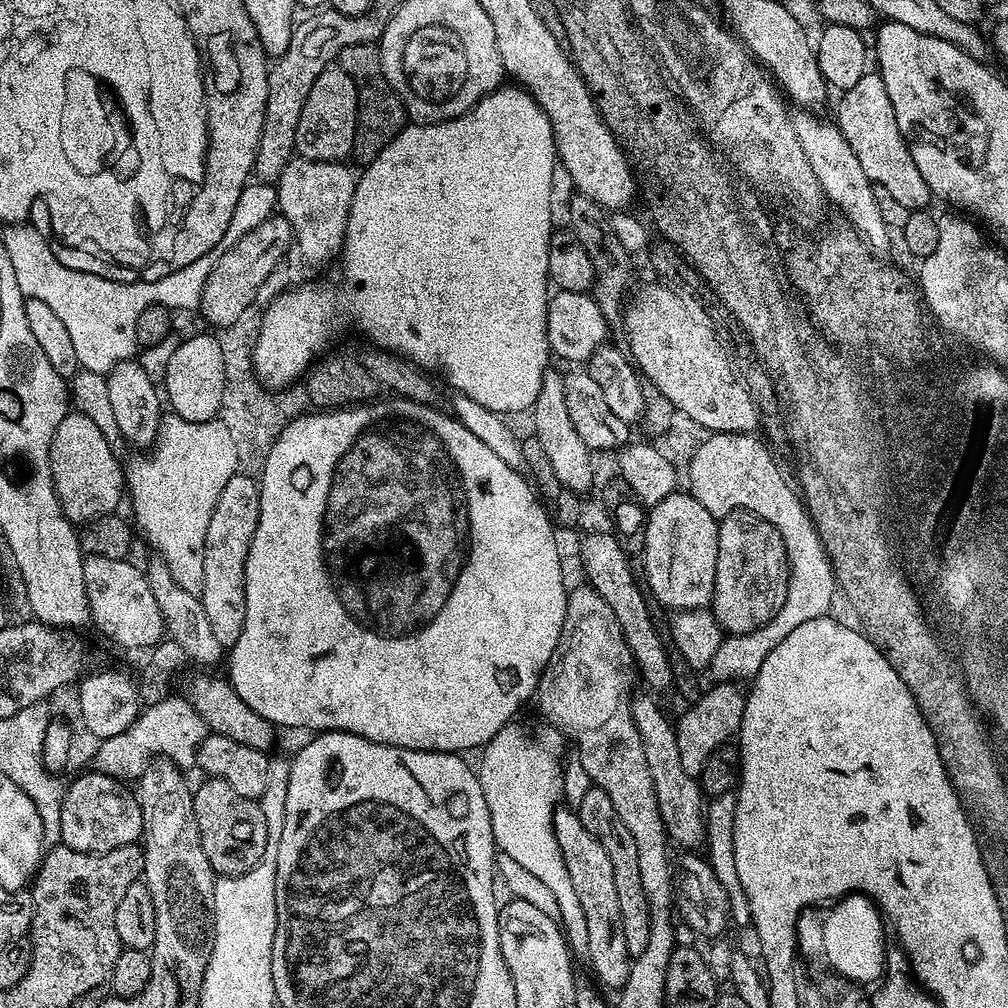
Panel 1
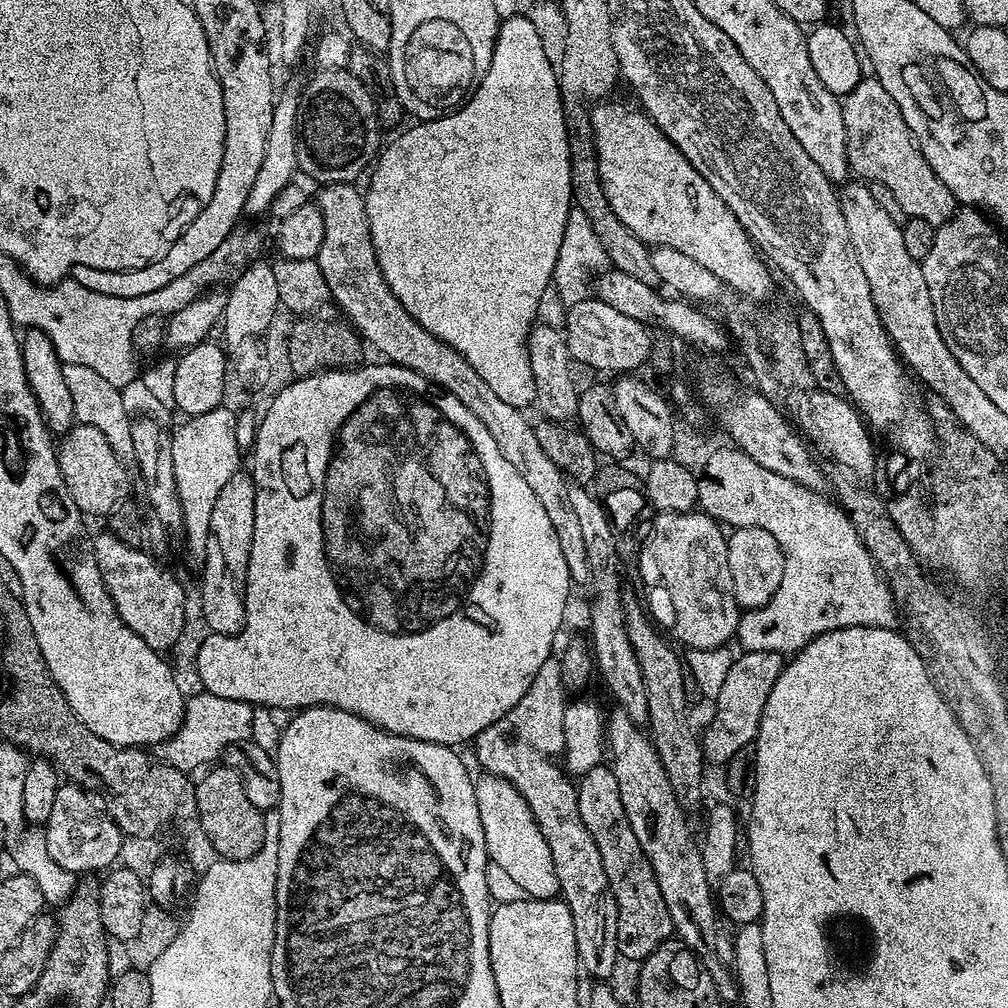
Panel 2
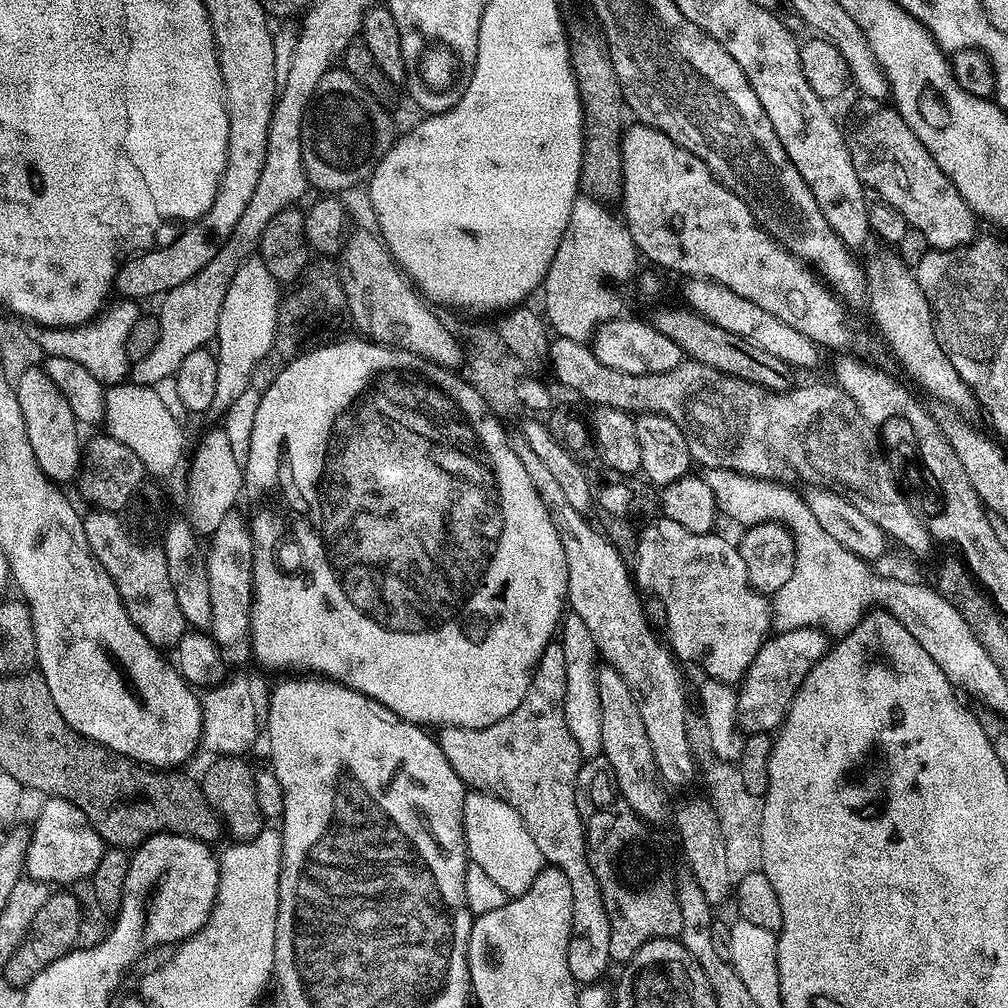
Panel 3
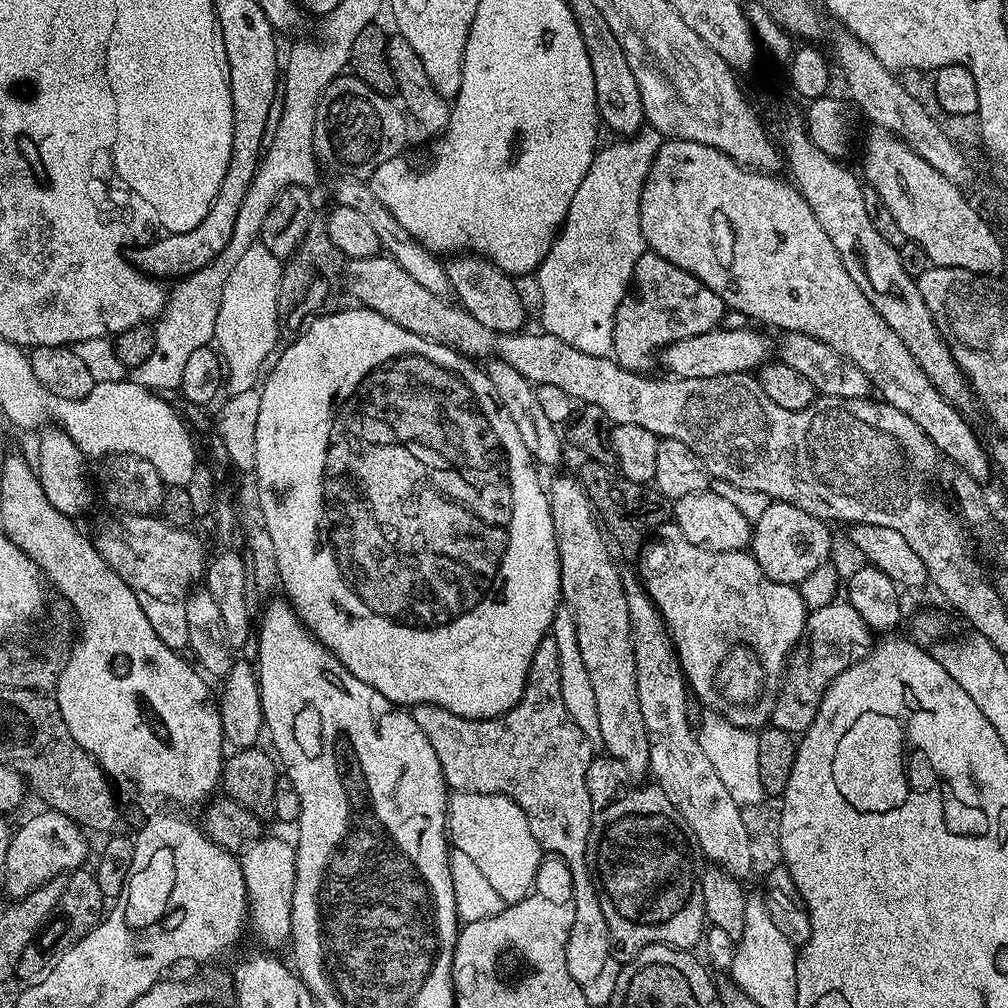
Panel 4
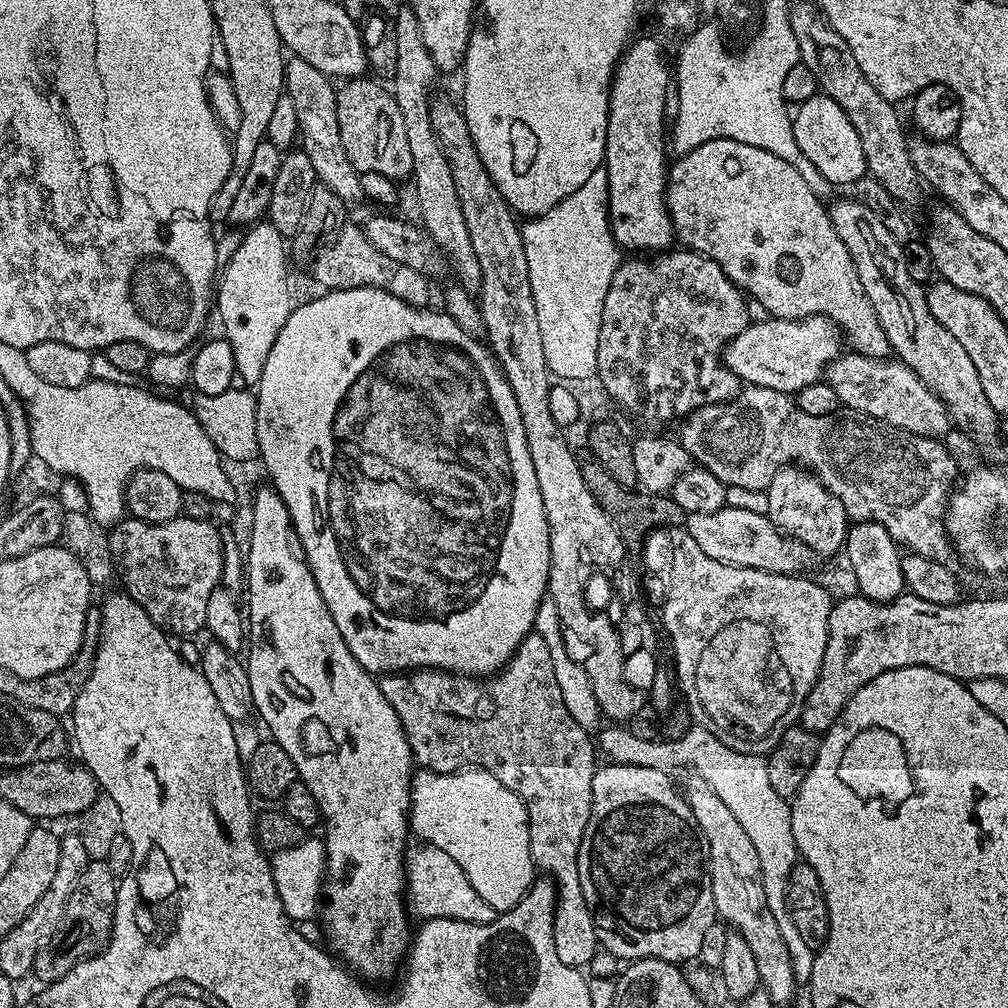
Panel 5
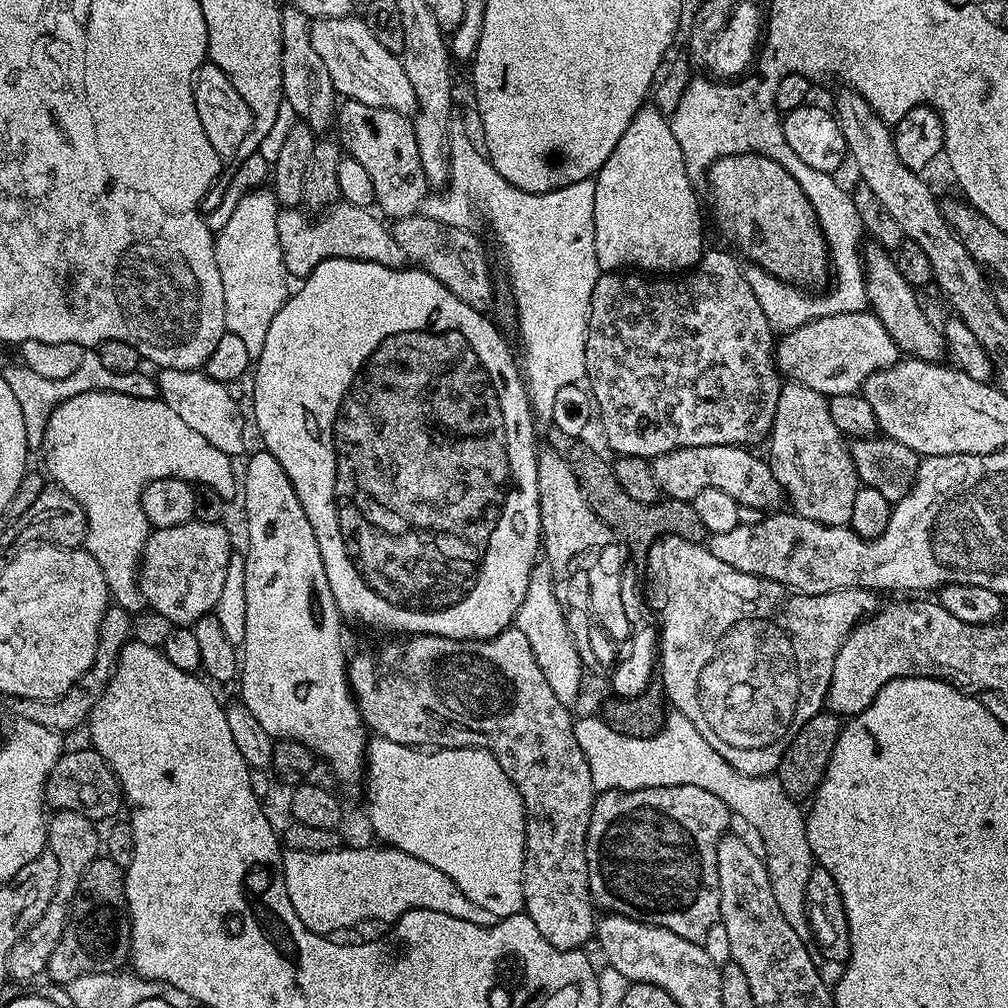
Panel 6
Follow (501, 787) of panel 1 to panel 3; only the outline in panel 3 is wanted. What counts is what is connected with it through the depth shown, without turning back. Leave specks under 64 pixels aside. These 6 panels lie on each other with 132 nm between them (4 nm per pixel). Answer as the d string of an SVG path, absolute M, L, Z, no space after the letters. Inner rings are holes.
M472 790L465 797L464 818L471 863L482 866L482 870L486 870L509 897L521 896L526 889L531 888L540 872L544 871L546 861L542 850L538 848L538 842L534 842L526 822L520 817L519 810L508 801L501 800L499 795L487 790Z

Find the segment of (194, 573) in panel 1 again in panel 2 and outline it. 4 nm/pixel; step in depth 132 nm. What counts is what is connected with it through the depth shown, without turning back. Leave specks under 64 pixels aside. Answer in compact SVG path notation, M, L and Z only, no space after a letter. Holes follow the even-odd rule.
M223 406L201 416L185 419L177 432L171 433L174 454L174 478L178 484L178 498L184 511L182 535L188 543L188 564L196 570L203 569L208 535L210 534L210 510L214 510L214 498L222 486L241 467L242 451L235 437L237 413Z

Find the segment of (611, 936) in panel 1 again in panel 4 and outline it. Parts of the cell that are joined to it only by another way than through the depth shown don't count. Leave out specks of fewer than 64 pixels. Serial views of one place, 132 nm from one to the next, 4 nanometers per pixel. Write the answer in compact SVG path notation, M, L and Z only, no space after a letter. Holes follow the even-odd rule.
M549 634L542 638L542 642L538 642L538 650L534 650L534 658L528 667L528 681L522 698L509 712L489 720L471 720L450 714L450 710L442 706L418 704L411 709L411 713L414 722L418 722L418 730L422 730L430 746L434 746L434 754L438 754L438 766L442 766L444 780L453 793L477 792L508 796L519 806L522 814L526 814L530 834L534 834L541 849L549 857L566 862L574 882L574 926L570 926L570 938L566 938L566 970L570 970L570 978L574 978L574 982L584 985L601 972L614 945L608 935L606 914L602 914L600 894L592 883L588 866L592 803L590 790L586 790L586 770L592 761L594 747L578 728L578 723L570 718L562 700L560 681L557 643Z

